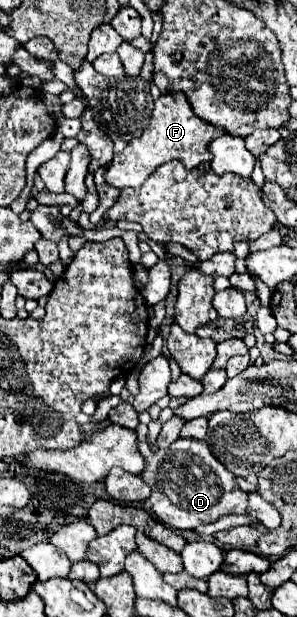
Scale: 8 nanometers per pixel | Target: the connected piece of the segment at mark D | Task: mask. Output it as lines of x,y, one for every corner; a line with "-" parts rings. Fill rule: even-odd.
176,439
168,449
160,449
152,453
146,443
138,443
138,449
142,449
142,455
146,455
146,471
142,473
142,479
150,485
152,495
152,511
156,517
174,531
188,531
196,529
198,525
212,523
222,515
244,515
246,513
246,491
240,491
234,483
234,475
210,453
208,443
200,439

